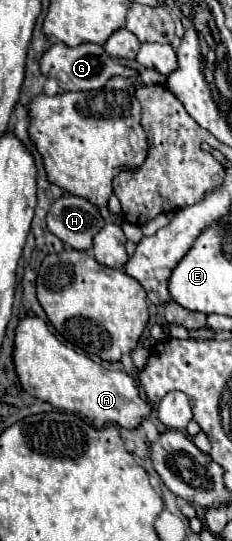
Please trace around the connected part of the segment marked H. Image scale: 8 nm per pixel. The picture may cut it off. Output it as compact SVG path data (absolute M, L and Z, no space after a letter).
M64 195L56 199L46 215L48 231L72 249L86 251L92 247L92 237L106 221L98 209L82 197Z

